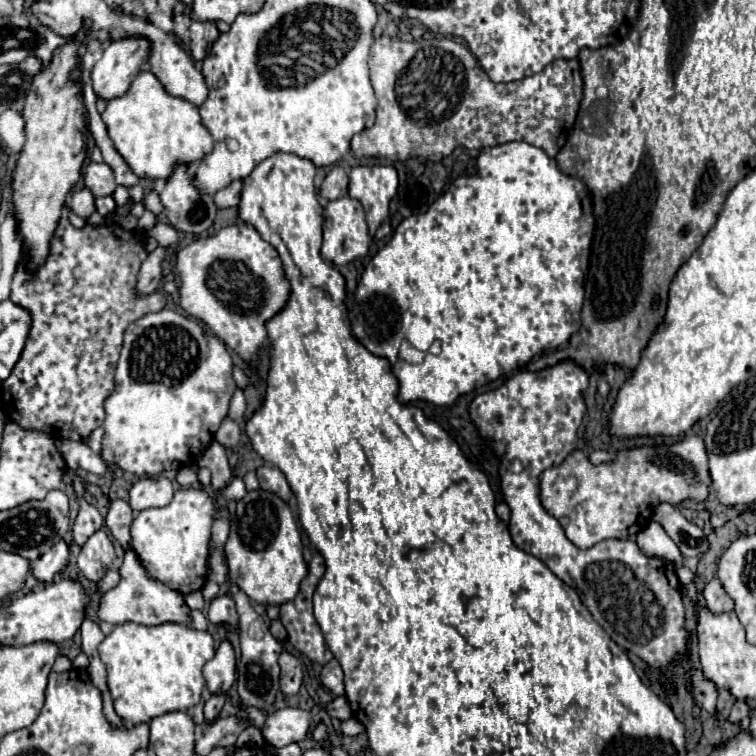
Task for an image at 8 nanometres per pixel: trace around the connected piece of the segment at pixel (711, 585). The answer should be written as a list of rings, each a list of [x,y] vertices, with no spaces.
[[[712,578],[712,580],[706,584],[706,588],[704,588],[702,596],[704,596],[706,608],[708,608],[710,612],[714,612],[714,614],[730,612],[730,610],[734,608],[732,598],[724,592],[724,588],[722,588],[722,584],[720,584],[720,580],[718,580],[718,578]]]

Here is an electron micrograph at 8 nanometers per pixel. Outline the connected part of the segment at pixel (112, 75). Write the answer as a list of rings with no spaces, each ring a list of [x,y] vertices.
[[[116,40],[94,64],[92,88],[102,100],[120,98],[128,92],[136,74],[148,62],[148,40]]]

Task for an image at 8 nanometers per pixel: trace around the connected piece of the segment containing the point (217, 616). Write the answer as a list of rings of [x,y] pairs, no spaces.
[[[216,596],[210,604],[208,620],[214,622],[214,624],[230,622],[232,626],[238,628],[238,612],[236,612],[236,606],[234,606],[234,600],[230,596]]]

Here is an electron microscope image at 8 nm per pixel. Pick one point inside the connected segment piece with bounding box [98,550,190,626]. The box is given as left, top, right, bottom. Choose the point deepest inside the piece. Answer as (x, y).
(136, 598)

